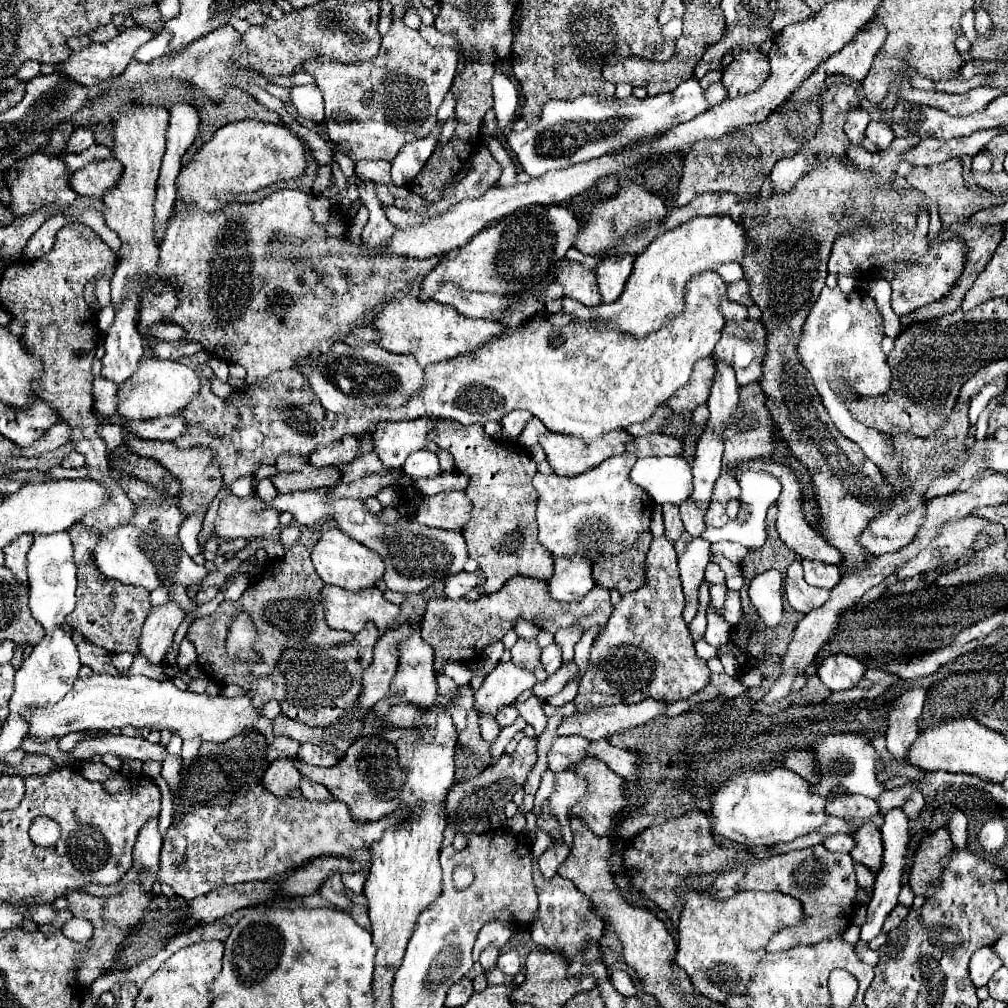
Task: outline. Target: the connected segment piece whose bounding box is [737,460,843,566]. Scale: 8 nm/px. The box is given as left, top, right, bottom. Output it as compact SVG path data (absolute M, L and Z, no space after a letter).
M749 460L749 462L741 462L737 466L737 470L747 470L747 468L755 468L755 470L765 470L773 476L779 478L779 482L783 484L783 490L781 490L781 496L777 500L777 508L779 508L779 516L777 516L777 532L779 532L779 538L797 554L797 558L801 560L817 560L817 562L823 562L823 564L835 564L835 566L841 566L843 564L843 554L829 546L807 522L805 522L805 516L803 516L803 510L801 510L801 484L797 482L795 474L791 468L787 466L781 466L781 464L771 464L771 462L763 462L763 460Z

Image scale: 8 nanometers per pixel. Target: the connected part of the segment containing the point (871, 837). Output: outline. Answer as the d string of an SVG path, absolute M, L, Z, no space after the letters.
M865 822L853 836L855 848L849 852L855 862L865 864L869 870L879 870L883 864L883 842L881 832L873 822Z

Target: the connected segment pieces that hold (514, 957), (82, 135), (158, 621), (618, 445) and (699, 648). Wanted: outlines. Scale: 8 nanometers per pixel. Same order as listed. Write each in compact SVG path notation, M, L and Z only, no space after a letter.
M507 950L505 954L501 954L499 960L497 960L497 966L499 966L499 970L501 970L503 974L509 974L509 976L519 974L519 970L521 970L521 962L519 962L519 954L517 954L517 950Z
M77 128L71 138L67 140L65 148L67 148L67 154L81 154L85 152L89 146L93 144L93 132L89 128Z
M169 598L163 606L151 608L139 638L139 648L149 662L153 664L163 662L173 642L173 634L183 618L185 618L185 612L179 606L179 602L173 598Z
M615 430L615 432L607 432L601 438L595 438L591 442L583 442L577 436L563 436L563 434L555 434L555 432L545 432L539 436L539 444L545 450L547 462L551 464L553 472L557 476L577 476L597 464L601 464L603 460L623 454L625 452L625 444L629 442L629 434L625 430Z
M705 639L695 643L695 651L699 658L704 658L705 660L717 657L717 649L708 644Z

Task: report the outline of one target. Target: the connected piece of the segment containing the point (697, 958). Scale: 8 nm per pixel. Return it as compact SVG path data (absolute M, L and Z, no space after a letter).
M695 890L681 892L683 908L679 918L679 946L675 962L683 968L695 990L709 1000L723 1002L729 996L743 994L753 970L765 954L769 938L803 918L801 902L781 892L737 892L727 900L715 900Z

